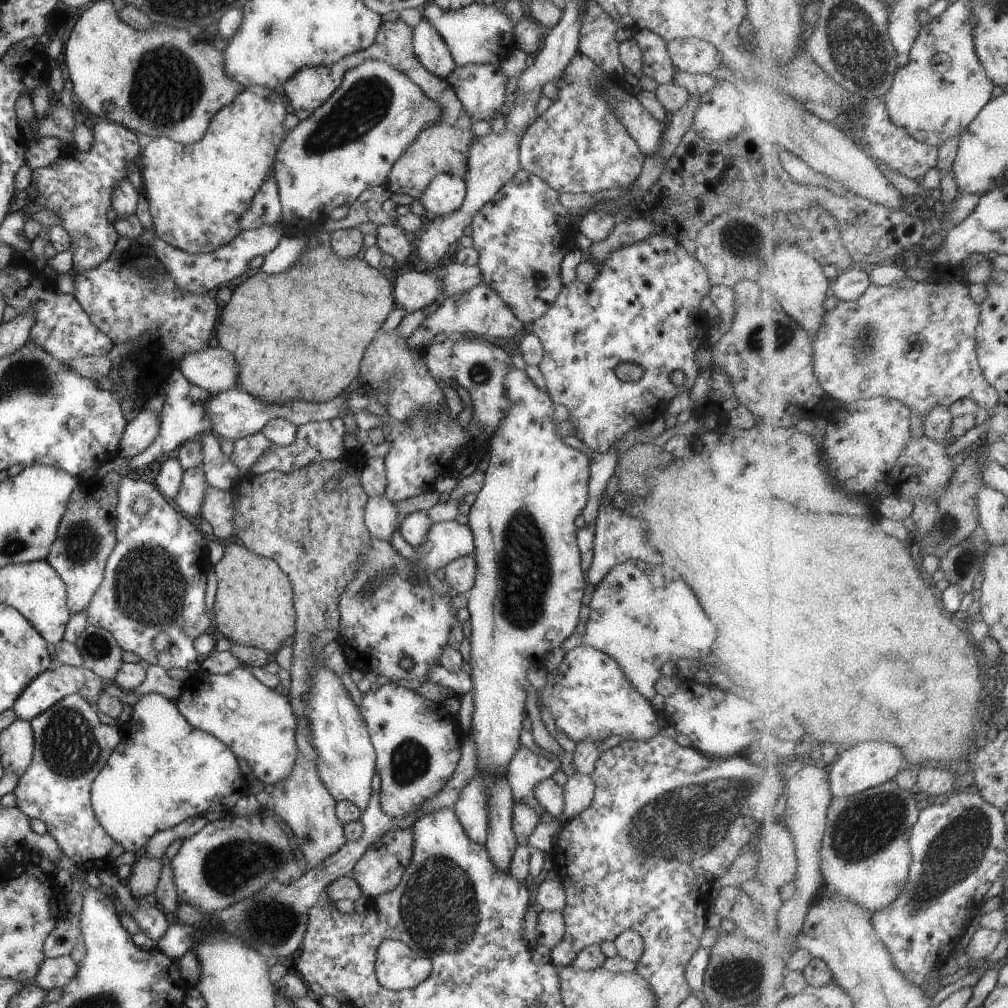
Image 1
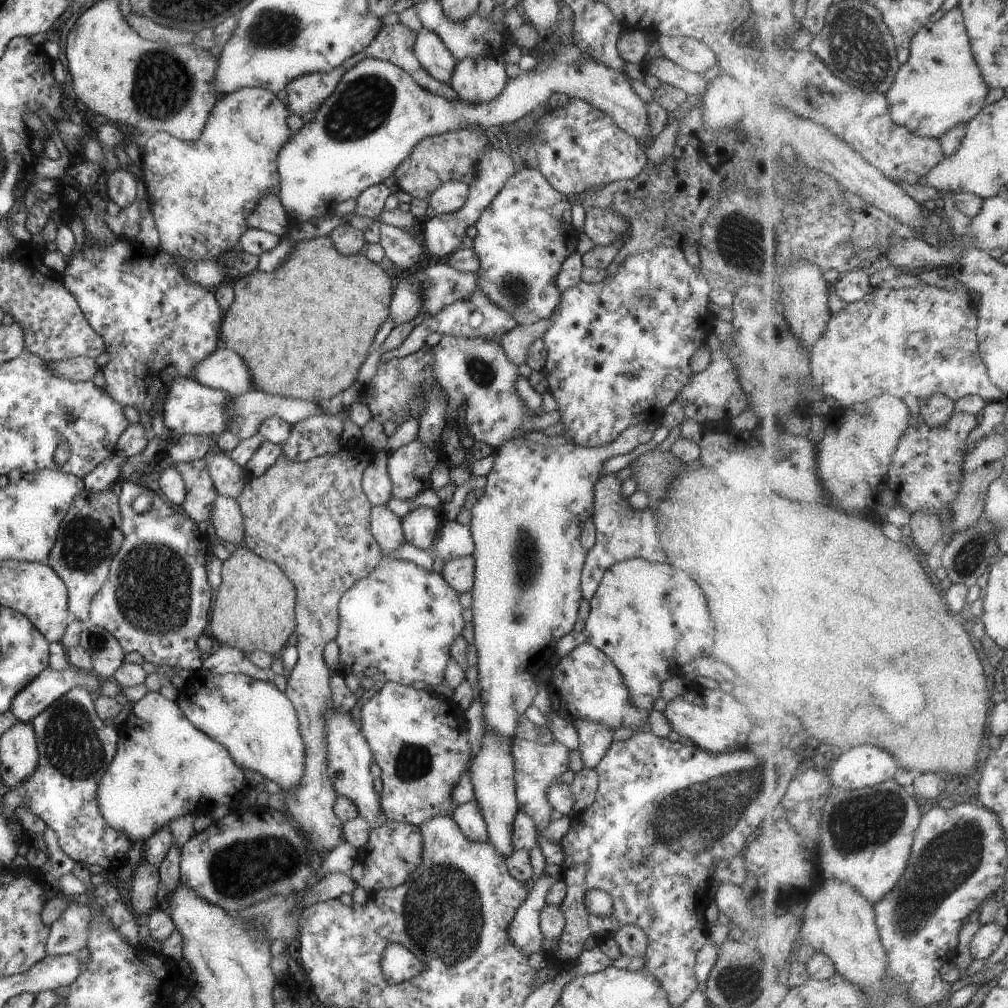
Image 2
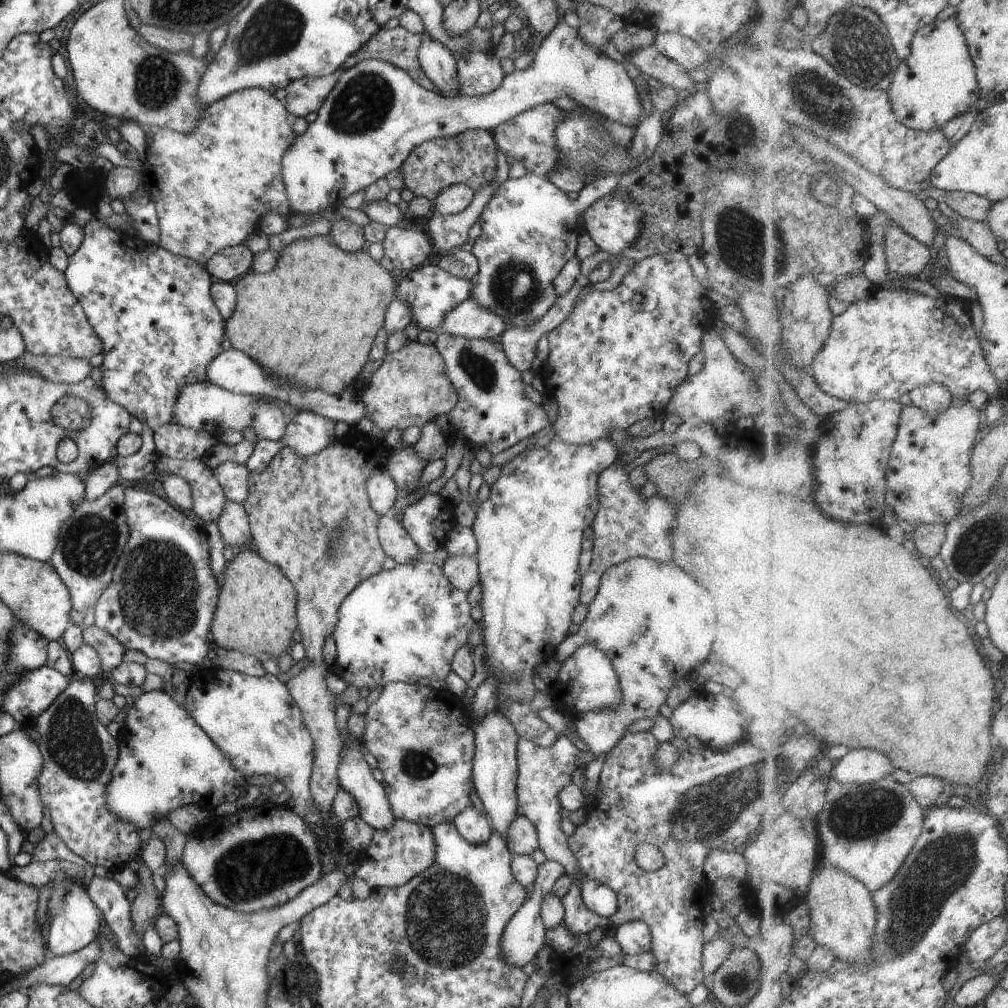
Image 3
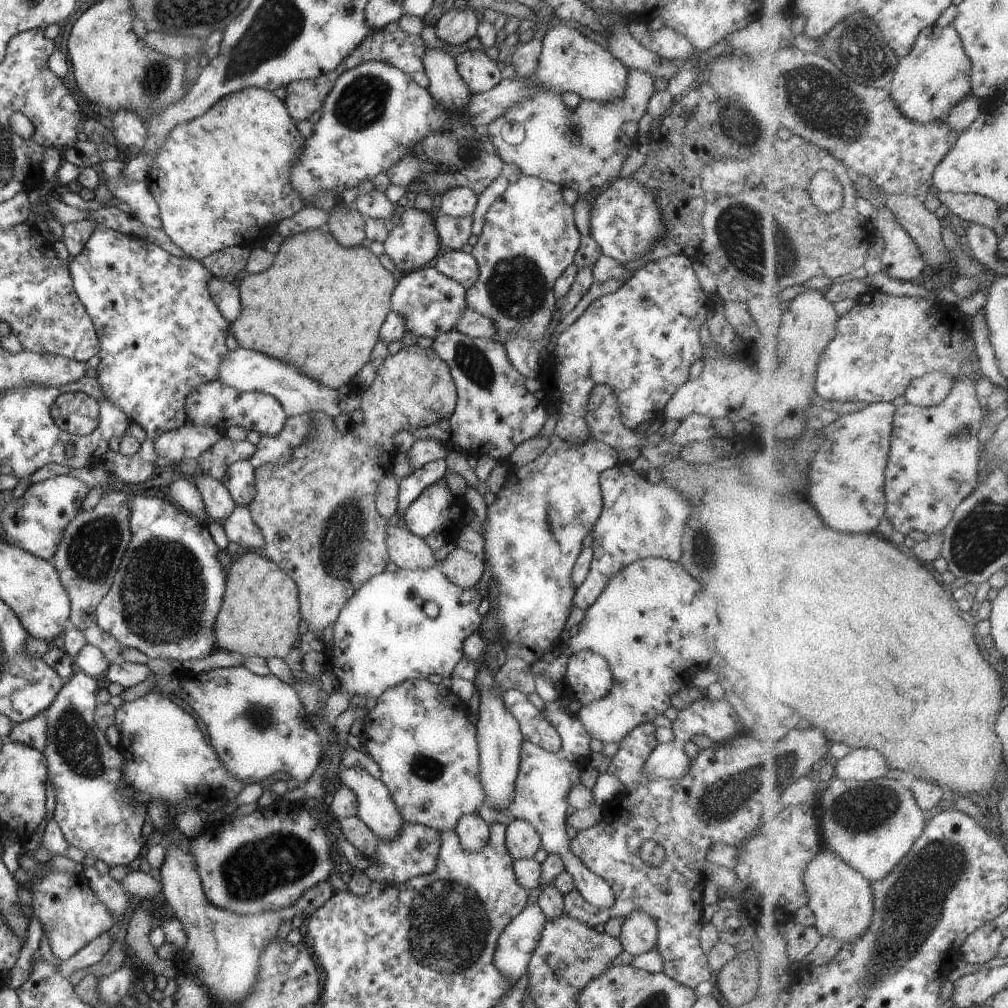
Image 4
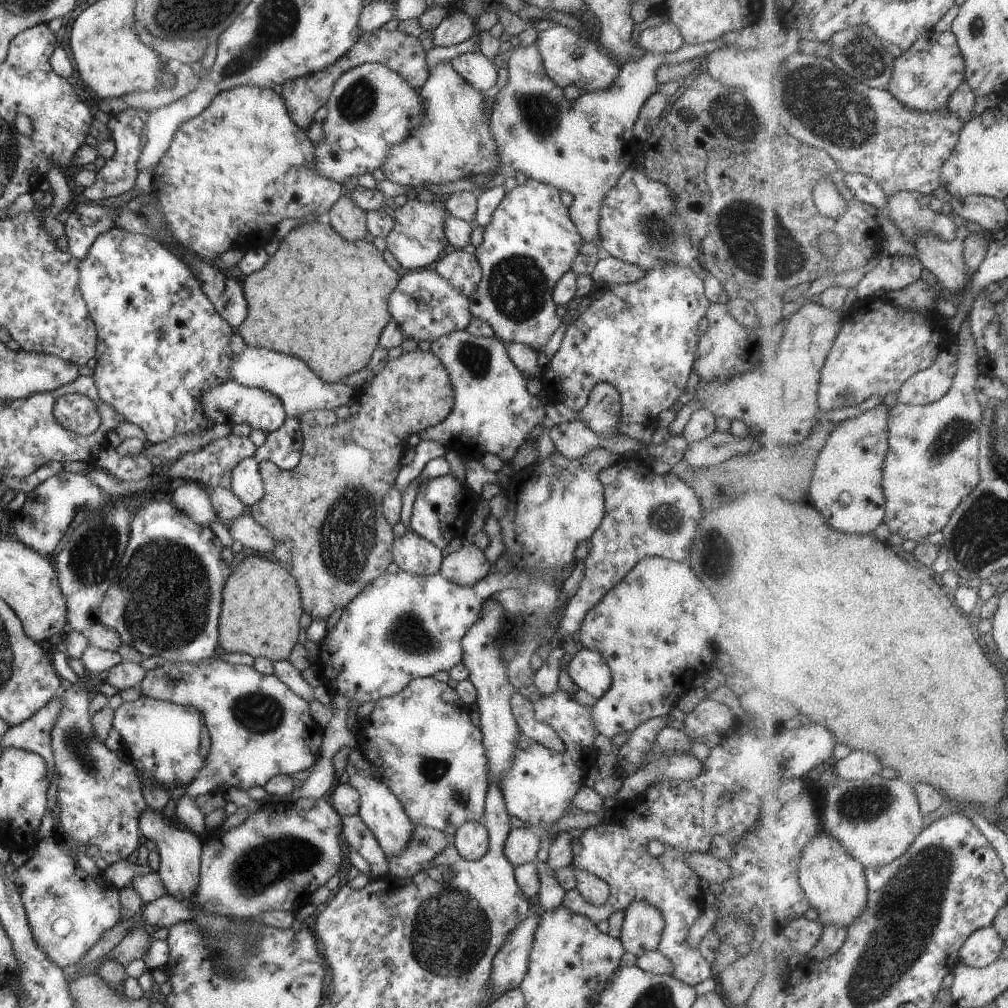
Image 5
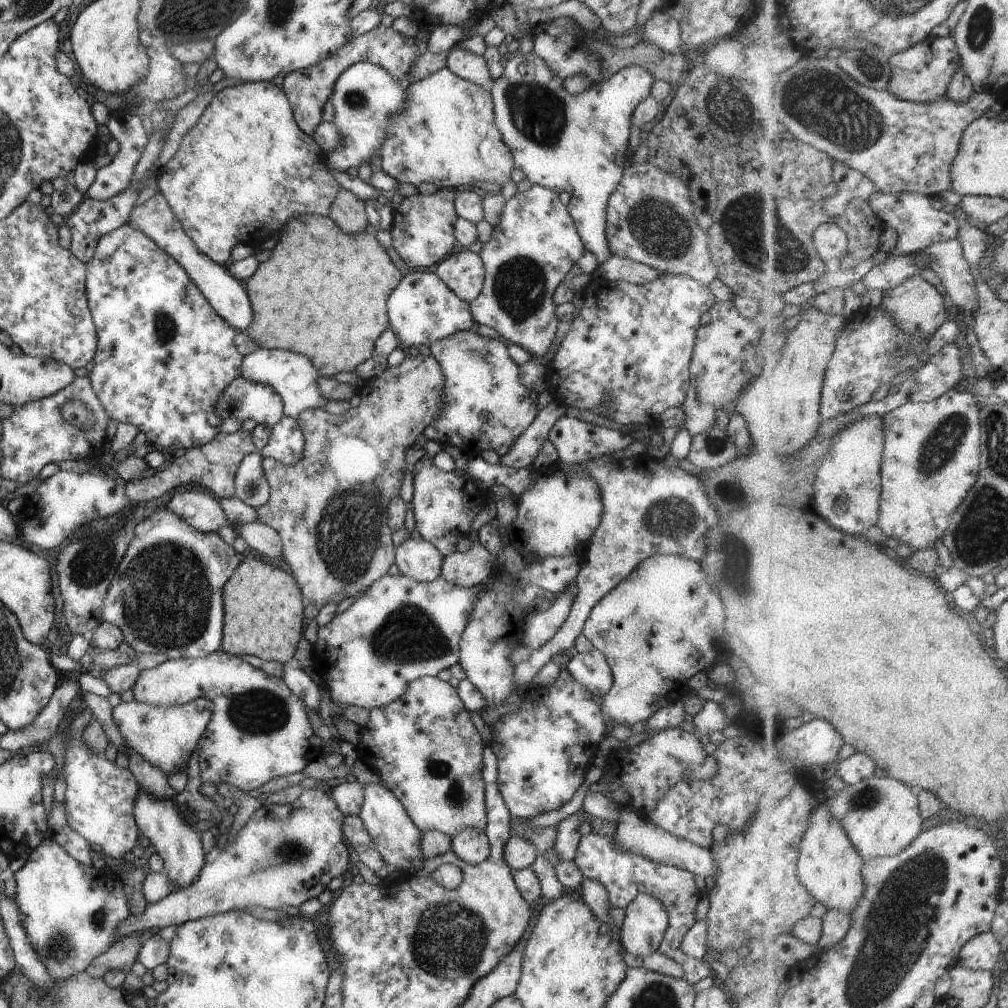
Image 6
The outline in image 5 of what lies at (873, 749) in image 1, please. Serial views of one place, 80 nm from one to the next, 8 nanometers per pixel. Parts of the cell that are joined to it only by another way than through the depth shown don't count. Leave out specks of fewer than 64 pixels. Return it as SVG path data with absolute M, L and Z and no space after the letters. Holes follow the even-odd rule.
M853 751L836 763L834 775L846 781L862 781L877 776L883 767L884 764L874 754Z

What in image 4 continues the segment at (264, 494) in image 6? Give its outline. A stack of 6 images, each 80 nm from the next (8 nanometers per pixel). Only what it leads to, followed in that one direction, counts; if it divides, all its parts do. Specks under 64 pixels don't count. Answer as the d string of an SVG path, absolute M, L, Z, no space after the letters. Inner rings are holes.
M246 459L231 464L223 474L221 483L236 506L246 507L255 497L254 470Z

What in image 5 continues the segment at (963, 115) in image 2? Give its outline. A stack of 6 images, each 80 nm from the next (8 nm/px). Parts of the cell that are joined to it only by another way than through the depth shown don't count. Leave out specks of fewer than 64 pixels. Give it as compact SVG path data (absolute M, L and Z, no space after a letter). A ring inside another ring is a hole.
M927 30L907 54L895 59L892 80L887 90L903 106L911 110L917 110L921 114L937 112L948 108L951 96L959 92L961 84L965 84L966 72L965 58L959 48L957 36L952 30L948 32Z

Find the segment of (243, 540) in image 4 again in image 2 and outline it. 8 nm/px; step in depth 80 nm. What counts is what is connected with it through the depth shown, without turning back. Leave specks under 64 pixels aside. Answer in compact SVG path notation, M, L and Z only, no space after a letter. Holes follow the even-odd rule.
M216 494L208 521L213 525L218 542L239 544L243 539L243 517L235 499Z

